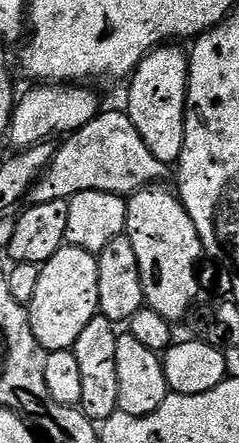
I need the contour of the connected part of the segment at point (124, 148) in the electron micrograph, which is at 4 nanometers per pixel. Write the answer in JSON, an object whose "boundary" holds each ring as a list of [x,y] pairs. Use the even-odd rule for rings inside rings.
{"boundary":[[[101,111],[86,126],[82,126],[71,136],[63,137],[61,148],[57,147],[52,160],[44,173],[36,179],[29,189],[26,200],[29,205],[55,200],[71,200],[74,194],[82,194],[82,190],[102,190],[106,194],[118,194],[125,198],[138,190],[161,183],[164,175],[169,175],[169,165],[158,162],[150,150],[146,150],[146,142],[142,142],[142,134],[134,126],[127,111]]]}

